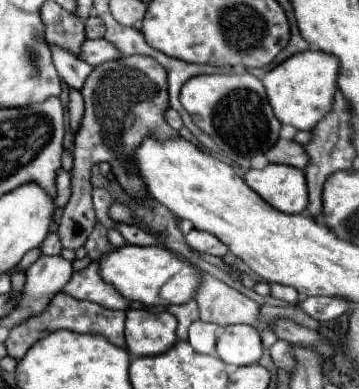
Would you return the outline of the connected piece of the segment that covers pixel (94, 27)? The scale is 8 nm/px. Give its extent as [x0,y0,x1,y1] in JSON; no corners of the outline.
[86,16,106,38]

